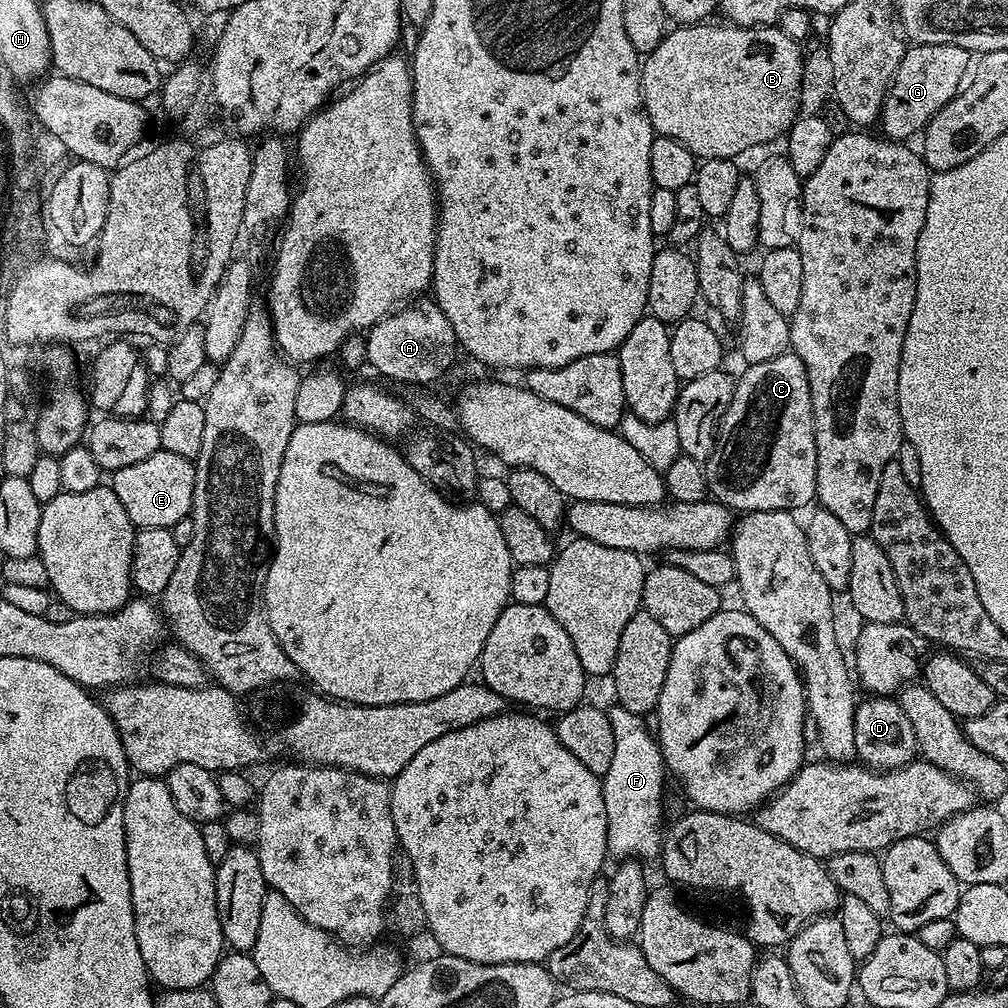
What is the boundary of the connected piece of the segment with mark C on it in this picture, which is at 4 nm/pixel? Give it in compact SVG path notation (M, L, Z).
M789 350L770 362L748 364L745 369L736 380L734 398L720 423L716 448L703 465L708 491L724 507L740 514L797 510L816 500L816 439L806 366Z

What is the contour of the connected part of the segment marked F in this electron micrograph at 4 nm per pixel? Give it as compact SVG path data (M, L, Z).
M619 706L607 709L614 730L614 759L602 777L606 802L608 851L616 858L635 858L641 862L655 861L662 851L664 820L664 755L659 739L649 721Z

